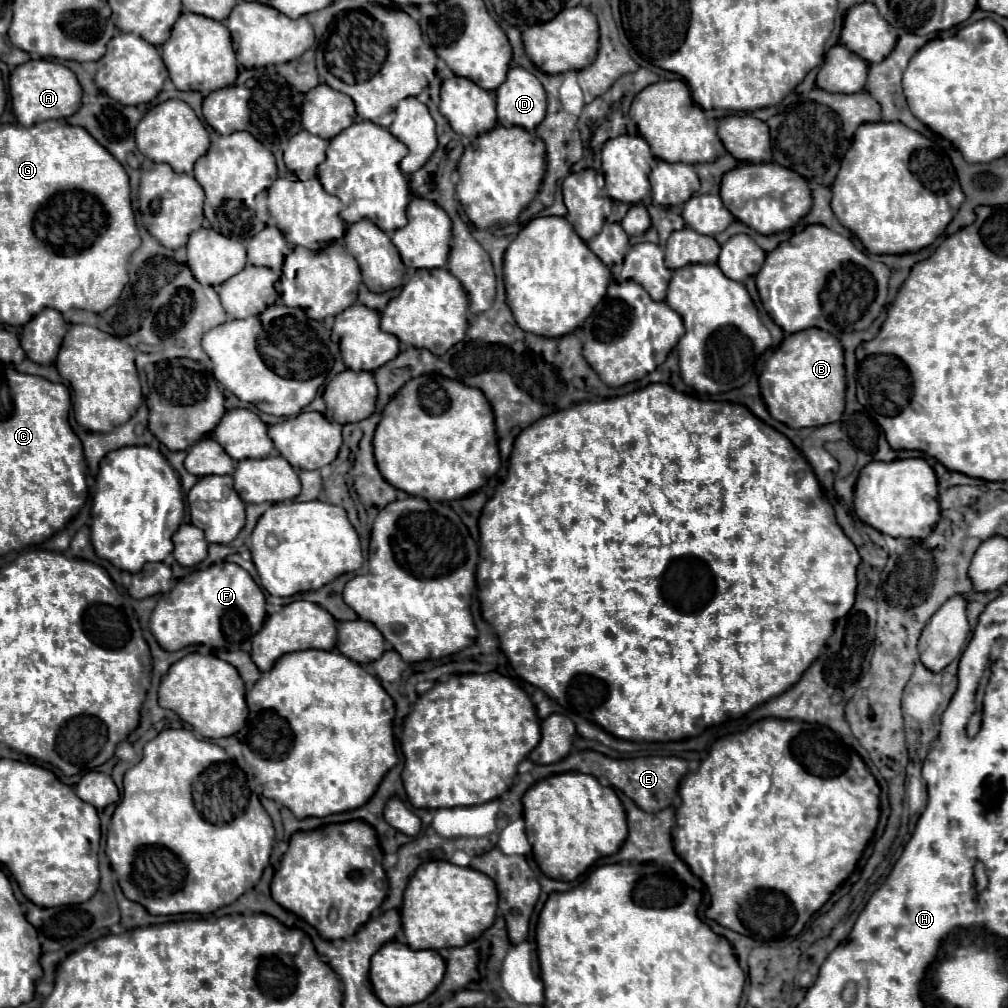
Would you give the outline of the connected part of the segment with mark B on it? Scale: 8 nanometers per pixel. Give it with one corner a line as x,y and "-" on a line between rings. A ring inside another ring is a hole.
804,329
792,333
784,337
778,351
768,359
760,383
770,415
792,429
820,427
840,421
846,395
844,351
828,331

